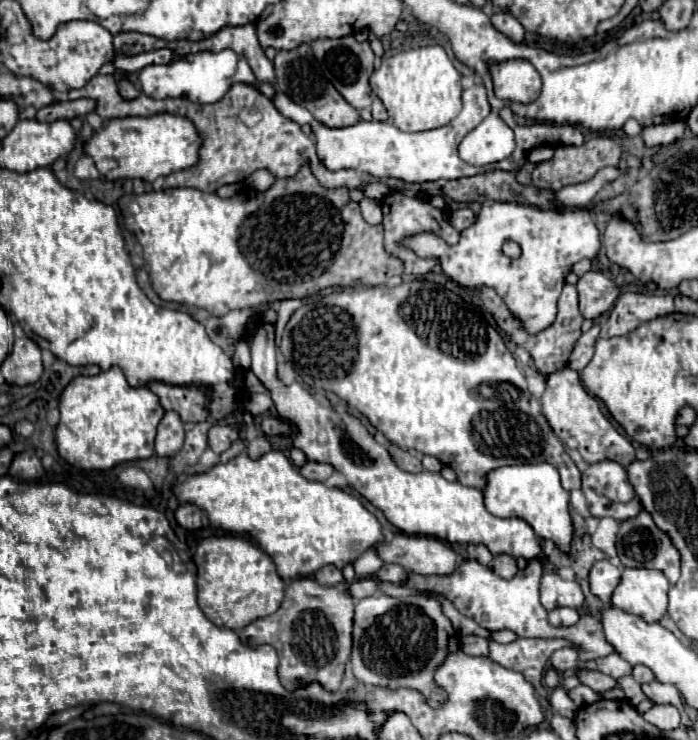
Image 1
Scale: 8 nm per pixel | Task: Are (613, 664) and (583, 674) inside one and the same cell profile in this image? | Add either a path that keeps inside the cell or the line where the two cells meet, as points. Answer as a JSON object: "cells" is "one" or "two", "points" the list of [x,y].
{"cells":"two","points":[[581,667],[592,669],[595,671],[600,671],[601,673],[604,673],[605,675],[608,675],[609,677],[612,677],[616,680]]}

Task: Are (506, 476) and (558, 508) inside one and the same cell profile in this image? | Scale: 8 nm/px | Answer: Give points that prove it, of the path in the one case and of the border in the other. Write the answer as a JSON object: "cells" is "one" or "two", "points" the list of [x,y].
{"cells":"one","points":[[524,490],[548,507]]}

